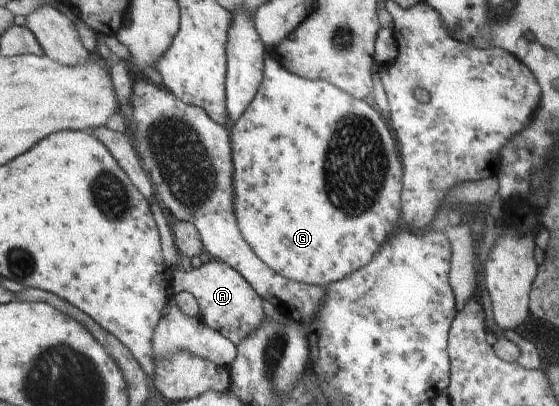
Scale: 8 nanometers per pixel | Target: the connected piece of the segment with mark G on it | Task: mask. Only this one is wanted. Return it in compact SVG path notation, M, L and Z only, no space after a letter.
M266 53L264 62L266 68L258 94L247 111L229 127L234 151L236 217L244 238L269 267L275 267L276 272L287 276L290 280L325 287L331 281L337 282L360 267L366 266L378 253L387 237L395 231L393 225L400 217L399 193L402 188L401 181L399 181L402 178L402 165L399 165L399 161L397 161L395 139L393 133L389 133L383 119L379 117L379 113L375 113L367 103L357 101L354 96L347 95L347 92L341 91L334 84L323 80L307 81L307 79L287 71L287 68L284 68L277 59L269 57L268 53Z

